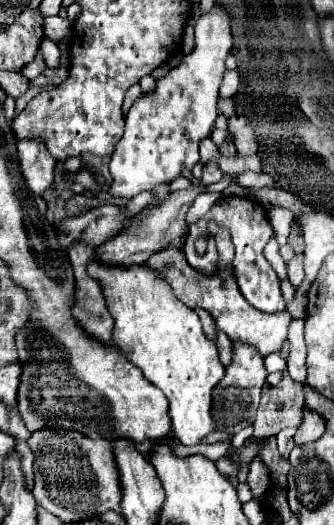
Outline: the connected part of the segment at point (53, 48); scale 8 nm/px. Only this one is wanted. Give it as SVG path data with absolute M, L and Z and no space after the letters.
M44 39L42 45L40 45L42 53L44 53L44 59L48 63L48 67L58 67L58 59L60 59L60 47L58 43L50 41L50 39Z

